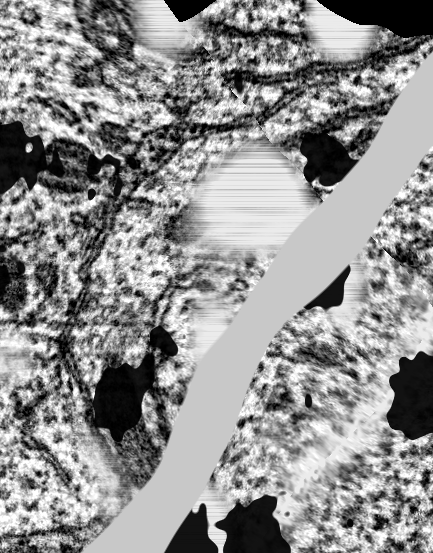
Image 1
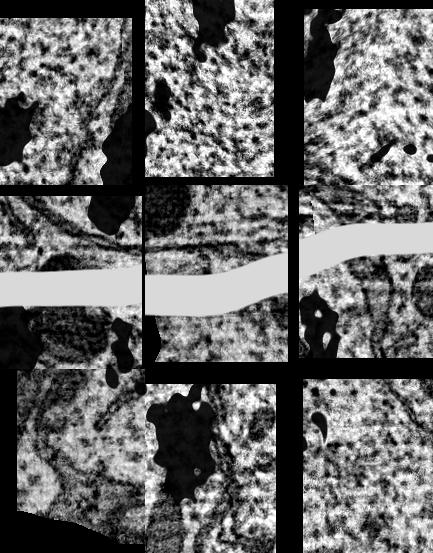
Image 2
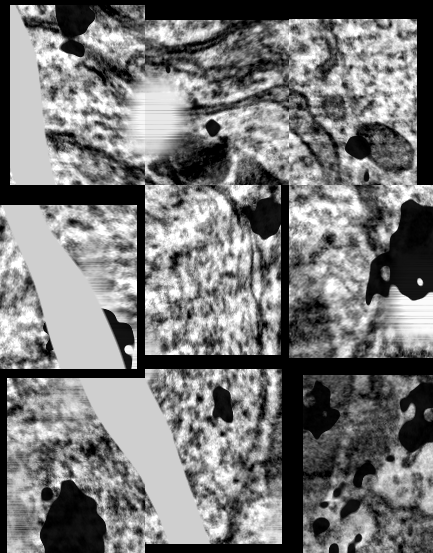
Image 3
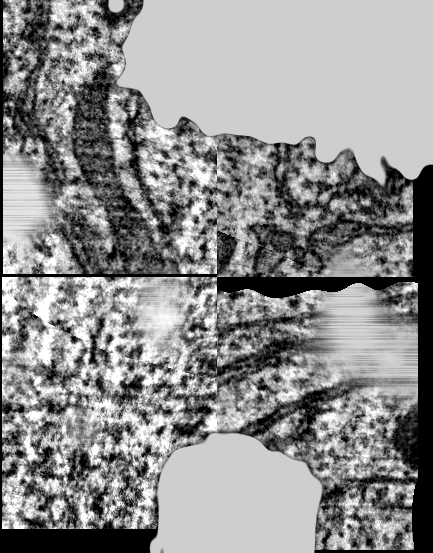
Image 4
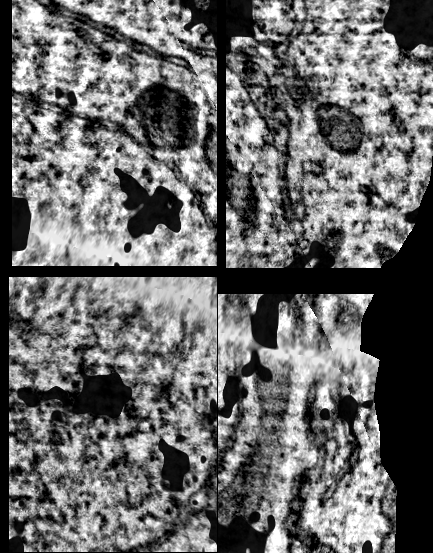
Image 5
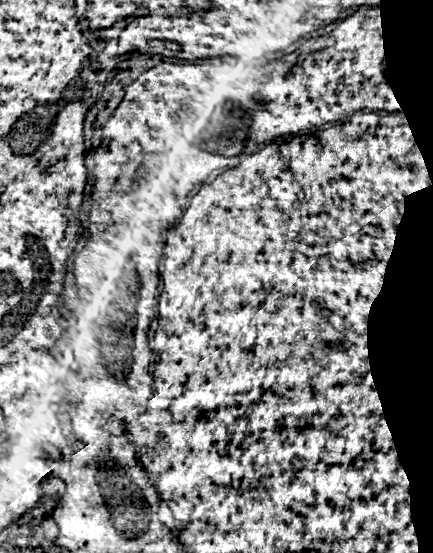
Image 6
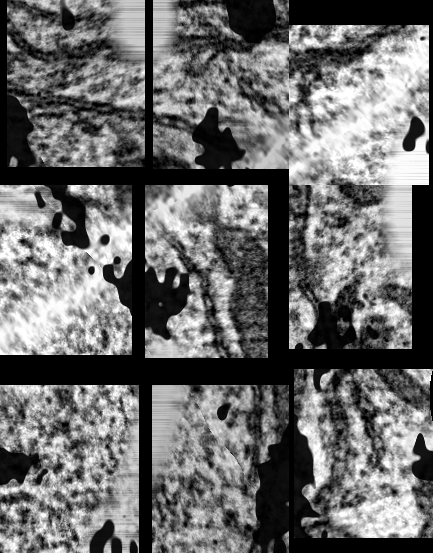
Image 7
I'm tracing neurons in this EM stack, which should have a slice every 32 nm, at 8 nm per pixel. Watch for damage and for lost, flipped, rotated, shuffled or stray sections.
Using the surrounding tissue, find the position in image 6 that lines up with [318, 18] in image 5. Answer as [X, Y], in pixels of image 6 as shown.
[62, 16]

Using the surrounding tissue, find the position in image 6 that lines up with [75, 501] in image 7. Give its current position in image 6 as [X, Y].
[319, 422]

